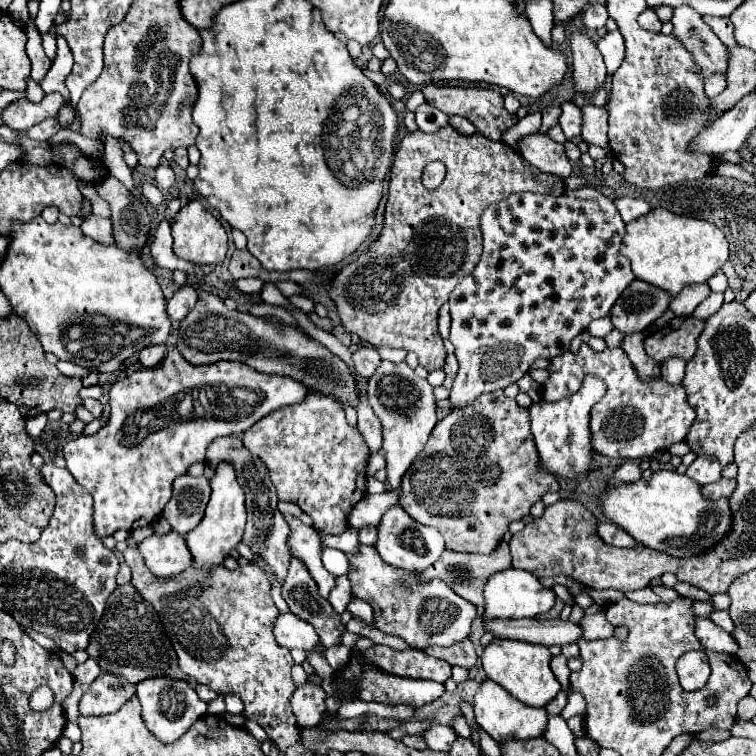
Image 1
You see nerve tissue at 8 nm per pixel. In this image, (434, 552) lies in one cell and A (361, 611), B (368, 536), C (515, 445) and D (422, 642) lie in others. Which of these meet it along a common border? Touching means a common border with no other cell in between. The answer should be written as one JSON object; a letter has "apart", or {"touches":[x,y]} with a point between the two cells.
{"A":"apart","B":{"touches":[377,536]},"C":{"touches":[423,524]},"D":{"touches":[390,564]}}

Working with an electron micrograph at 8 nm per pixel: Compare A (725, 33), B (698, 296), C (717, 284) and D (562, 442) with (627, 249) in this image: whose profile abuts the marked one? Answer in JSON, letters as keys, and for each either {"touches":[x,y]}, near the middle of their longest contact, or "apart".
{"A":"apart","B":{"touches":[689,284]},"C":{"touches":[712,274]},"D":"apart"}

